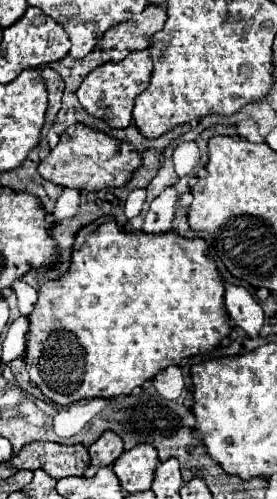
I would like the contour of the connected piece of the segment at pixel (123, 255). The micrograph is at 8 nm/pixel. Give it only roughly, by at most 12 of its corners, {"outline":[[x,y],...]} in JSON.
{"outline":[[75,238],[27,374],[127,396],[231,334],[205,240]]}

